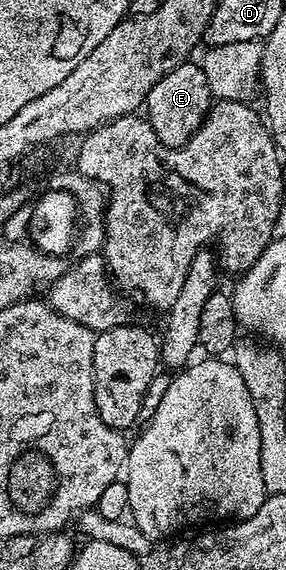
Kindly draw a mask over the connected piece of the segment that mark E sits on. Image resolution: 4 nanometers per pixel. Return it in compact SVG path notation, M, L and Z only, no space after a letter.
M185 62L153 86L146 103L146 119L154 134L163 144L171 148L181 148L208 116L208 109L214 103L212 91L208 89L206 74L199 63Z

